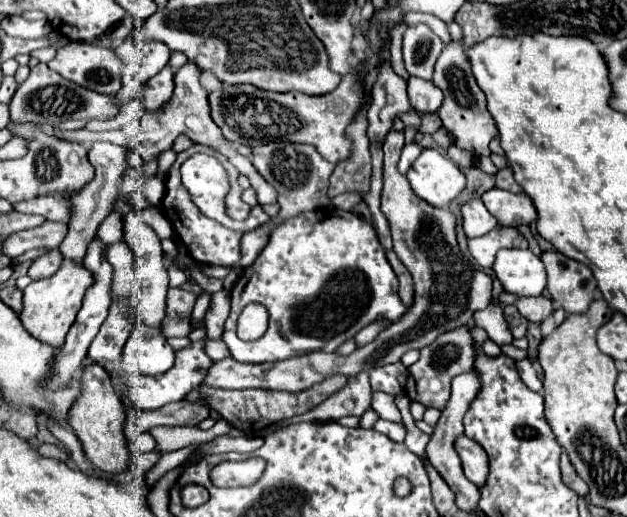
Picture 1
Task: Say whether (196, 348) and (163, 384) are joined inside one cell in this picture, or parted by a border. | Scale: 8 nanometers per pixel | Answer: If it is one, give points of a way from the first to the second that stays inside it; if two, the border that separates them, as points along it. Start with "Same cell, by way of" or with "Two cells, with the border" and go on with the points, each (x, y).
Same cell, by way of (189, 358)

